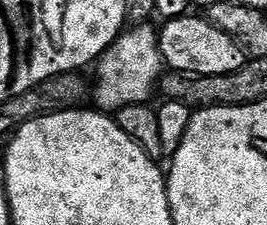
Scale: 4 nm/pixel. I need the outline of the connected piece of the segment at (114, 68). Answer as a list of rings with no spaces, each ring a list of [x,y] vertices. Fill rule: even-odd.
[[[136,24],[131,28],[125,29],[120,37],[100,55],[95,63],[96,87],[91,87],[90,94],[96,97],[94,102],[95,109],[101,112],[115,112],[126,108],[130,104],[148,104],[153,100],[152,93],[157,93],[158,87],[162,82],[162,75],[165,73],[164,57],[160,51],[160,36],[155,29],[151,30],[151,25]]]

